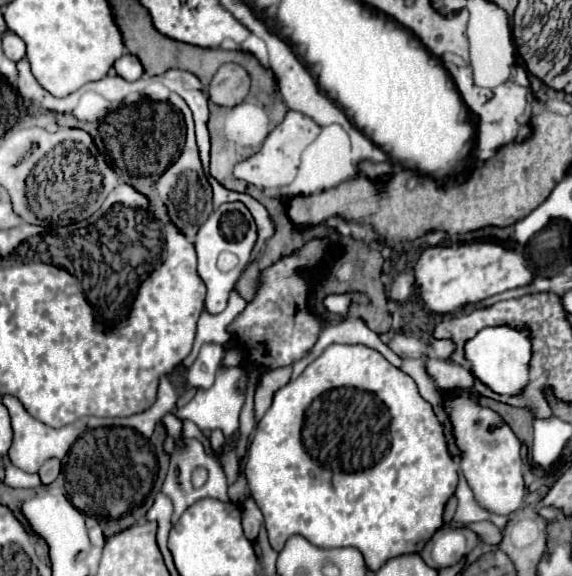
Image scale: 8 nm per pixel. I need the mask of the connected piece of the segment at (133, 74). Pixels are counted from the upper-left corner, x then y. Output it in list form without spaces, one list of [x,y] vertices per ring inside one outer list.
[[[131,53],[119,57],[119,59],[115,61],[115,69],[117,69],[117,73],[119,73],[123,79],[127,79],[127,81],[135,81],[135,79],[143,77],[143,65],[141,65],[139,59],[137,59],[135,55],[131,55]]]

